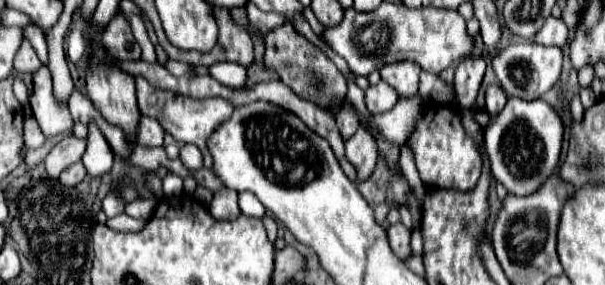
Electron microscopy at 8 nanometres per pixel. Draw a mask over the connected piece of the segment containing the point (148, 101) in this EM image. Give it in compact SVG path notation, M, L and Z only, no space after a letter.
M142 75L136 77L136 93L138 93L140 111L154 117L164 127L164 131L168 131L176 141L198 145L202 155L204 155L204 167L212 169L212 155L208 151L208 137L216 131L216 127L220 127L220 123L224 123L224 119L228 119L228 115L232 115L232 111L236 107L222 97L210 97L210 99L198 101L192 97L182 97L182 95L172 91L156 89Z

